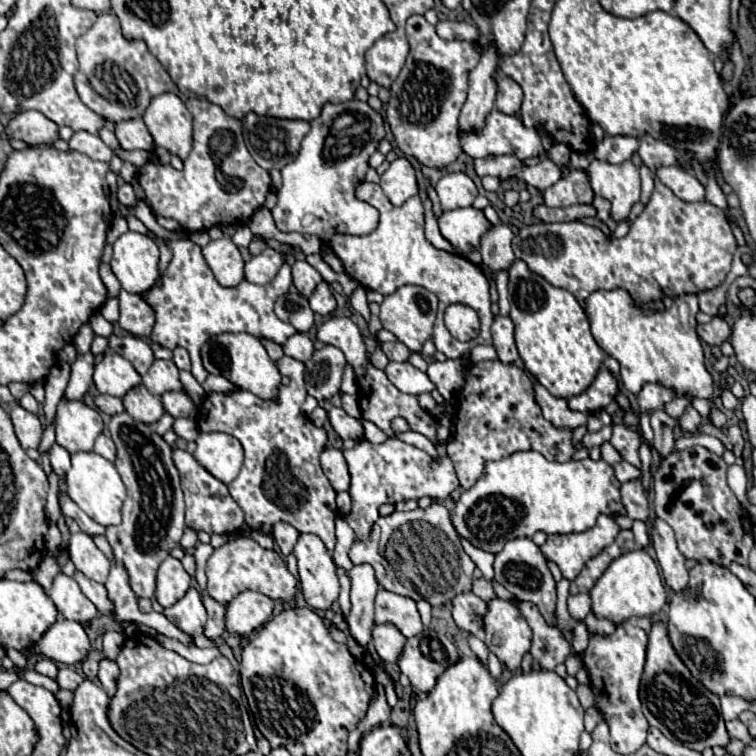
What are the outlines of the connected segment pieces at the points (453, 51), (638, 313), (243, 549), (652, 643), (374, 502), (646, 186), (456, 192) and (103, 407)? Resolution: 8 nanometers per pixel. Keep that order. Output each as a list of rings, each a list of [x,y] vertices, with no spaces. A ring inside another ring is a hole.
[[[412,15],[406,21],[406,35],[410,53],[390,87],[392,97],[386,105],[386,119],[398,147],[406,155],[414,155],[426,167],[442,169],[454,163],[462,153],[458,143],[458,115],[466,101],[468,73],[480,61],[482,47],[474,41],[440,39],[436,29],[422,15]]]
[[[598,289],[584,301],[584,311],[596,343],[620,363],[620,377],[628,391],[638,393],[642,383],[660,383],[678,395],[690,393],[704,399],[714,395],[714,379],[704,365],[702,345],[696,335],[696,295],[680,295],[670,309],[648,311],[636,305],[626,289]]]
[[[248,537],[226,541],[222,547],[214,549],[206,565],[206,577],[208,577],[210,597],[222,605],[232,601],[238,593],[246,589],[258,591],[274,601],[284,601],[284,603],[296,599],[298,591],[298,581],[288,573],[282,557],[274,549],[262,549],[256,541]]]
[[[652,621],[652,629],[648,633],[646,665],[640,681],[640,701],[646,721],[660,729],[674,743],[682,743],[684,747],[700,753],[706,747],[726,747],[730,743],[720,711],[720,699],[702,683],[698,683],[682,659],[678,659],[678,653],[674,651],[662,621]]]
[[[360,439],[354,449],[342,449],[344,457],[348,457],[350,469],[350,497],[352,507],[346,515],[348,525],[352,527],[356,541],[368,539],[372,525],[378,519],[378,507],[382,503],[398,503],[406,499],[430,497],[432,501],[442,501],[450,497],[454,489],[460,487],[454,465],[448,457],[430,457],[426,451],[408,445],[400,439],[386,439],[380,445],[370,443],[368,439]]]
[[[642,165],[640,169],[640,177],[642,177],[642,193],[640,193],[640,203],[646,205],[650,195],[652,195],[652,189],[654,189],[654,181],[652,181],[652,173]]]
[[[446,173],[436,183],[436,193],[440,197],[442,209],[458,209],[458,207],[470,207],[474,197],[478,195],[474,181],[466,173]]]
[[[96,395],[96,397],[94,397],[94,403],[96,403],[96,407],[98,407],[102,413],[106,413],[106,415],[116,415],[116,413],[124,411],[122,399],[112,397],[112,395]]]

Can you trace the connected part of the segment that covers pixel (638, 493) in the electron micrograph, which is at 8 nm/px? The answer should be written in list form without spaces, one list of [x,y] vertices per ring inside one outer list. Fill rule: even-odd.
[[[641,478],[622,483],[621,501],[630,519],[648,519],[648,499],[644,493]]]

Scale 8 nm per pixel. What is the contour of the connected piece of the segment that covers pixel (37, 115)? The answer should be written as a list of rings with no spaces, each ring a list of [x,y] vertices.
[[[20,111],[6,125],[10,139],[22,139],[28,145],[50,145],[58,139],[58,127],[40,111]]]

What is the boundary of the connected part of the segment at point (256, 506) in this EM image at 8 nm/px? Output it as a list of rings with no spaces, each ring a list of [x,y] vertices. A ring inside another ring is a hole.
[[[282,357],[282,375],[290,377],[288,385],[278,389],[278,401],[266,401],[250,391],[212,393],[198,409],[196,423],[202,433],[222,431],[236,437],[244,447],[244,465],[240,475],[228,485],[232,499],[240,505],[250,529],[270,533],[272,525],[286,521],[300,533],[316,533],[328,550],[334,548],[336,491],[320,467],[320,453],[326,445],[326,431],[312,425],[300,413],[307,392],[304,389],[304,363]]]

